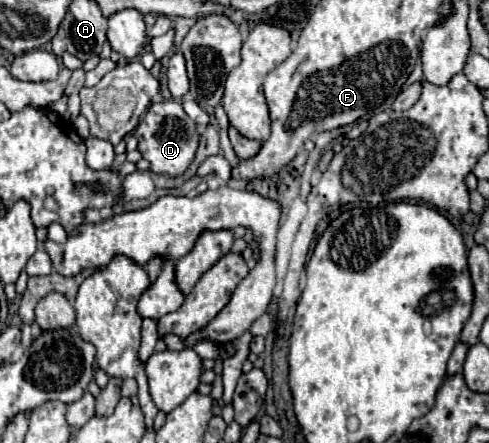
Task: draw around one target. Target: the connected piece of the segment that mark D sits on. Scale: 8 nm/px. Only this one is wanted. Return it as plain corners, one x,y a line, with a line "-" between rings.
149,113
149,117
143,117
137,125
135,137
139,139
137,149
151,163
151,171
165,173
169,177
177,177
189,167
199,143
197,125
189,119
187,113

